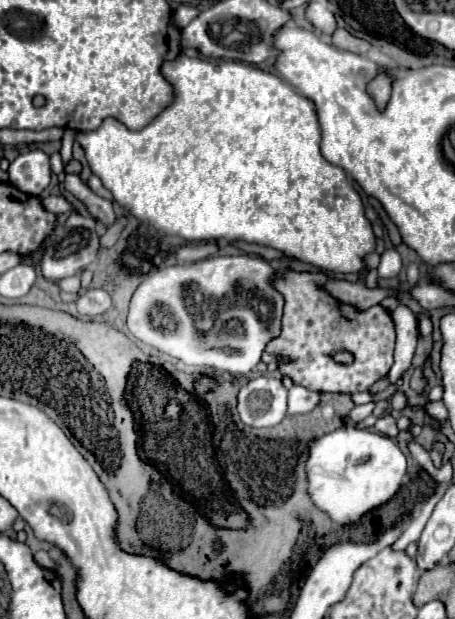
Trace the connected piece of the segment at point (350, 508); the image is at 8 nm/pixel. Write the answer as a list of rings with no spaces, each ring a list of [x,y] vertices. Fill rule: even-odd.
[[[342,426],[310,442],[308,490],[312,502],[340,526],[356,524],[368,512],[392,500],[406,482],[408,462],[398,444],[384,434]]]

